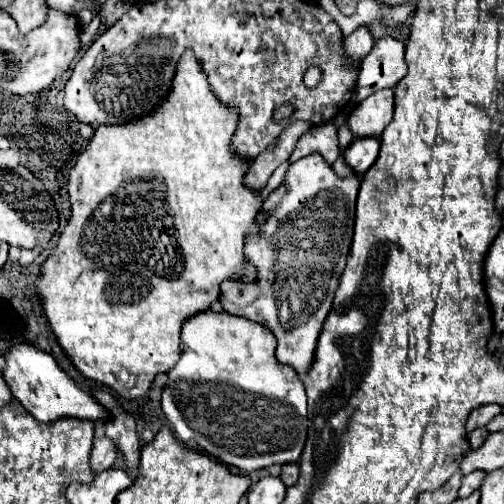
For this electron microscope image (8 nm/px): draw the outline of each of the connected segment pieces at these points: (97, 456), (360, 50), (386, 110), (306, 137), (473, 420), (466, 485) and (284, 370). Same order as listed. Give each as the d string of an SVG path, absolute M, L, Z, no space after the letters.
M107 436L95 438L93 450L91 450L91 466L93 466L93 470L99 474L99 472L111 468L115 458L117 458L117 448L115 448L113 440L109 440Z
M359 26L351 36L347 36L345 38L345 48L347 48L347 54L353 60L363 60L373 48L373 36L371 36L369 28Z
M379 90L369 98L361 100L357 108L349 114L349 128L355 138L381 136L385 126L393 118L393 90Z
M331 122L329 124L319 124L311 132L303 134L289 160L297 162L297 160L301 160L301 158L305 158L313 152L319 152L329 164L333 164L337 160L339 142L337 142L337 132L335 132Z
M485 404L485 406L479 406L471 412L469 420L467 420L467 432L473 432L475 428L481 428L485 426L487 422L491 422L503 408L499 404Z
M471 472L467 476L463 476L463 484L459 488L459 498L465 498L469 496L473 490L477 490L483 482L483 478L487 476L487 472Z
M211 310L201 312L197 316L191 316L181 330L181 360L177 362L177 366L169 372L169 380L167 386L163 390L163 412L167 416L167 420L171 422L177 438L181 442L193 442L193 446L197 446L199 450L207 452L209 456L229 464L229 466L237 466L243 472L251 472L251 470L259 470L259 468L267 468L271 464L289 464L289 462L297 462L301 452L303 452L303 444L307 438L307 396L303 392L303 384L297 376L297 372L287 366L287 364L279 364L279 360L275 360L275 348L277 348L277 340L273 336L273 332L269 328L265 328L263 324L255 324L251 320L245 320L243 316L233 316L233 314L215 314Z

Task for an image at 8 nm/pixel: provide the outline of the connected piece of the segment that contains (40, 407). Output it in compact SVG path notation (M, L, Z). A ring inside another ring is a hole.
M13 344L5 354L3 378L11 388L13 396L41 422L57 420L57 418L81 418L81 420L107 420L107 410L99 406L91 394L83 392L75 386L75 382L57 366L51 354L37 350L31 344Z

